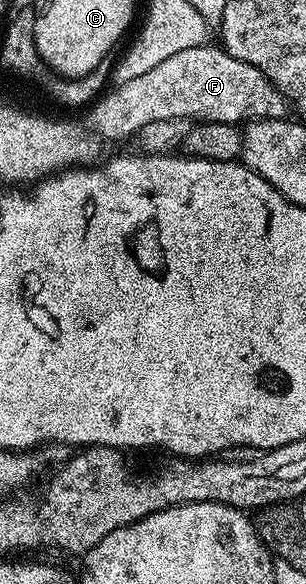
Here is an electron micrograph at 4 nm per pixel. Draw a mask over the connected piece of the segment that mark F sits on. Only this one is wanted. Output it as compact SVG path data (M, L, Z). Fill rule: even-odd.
M211 46L181 49L181 53L173 53L173 57L161 61L161 65L149 69L149 73L141 73L141 77L133 77L133 81L118 84L114 88L116 91L108 90L90 108L90 126L94 134L104 140L127 139L149 125L149 121L170 119L239 125L253 119L288 118L286 97L273 86L269 77L265 77L265 73L261 73L261 69L233 57L222 46Z

